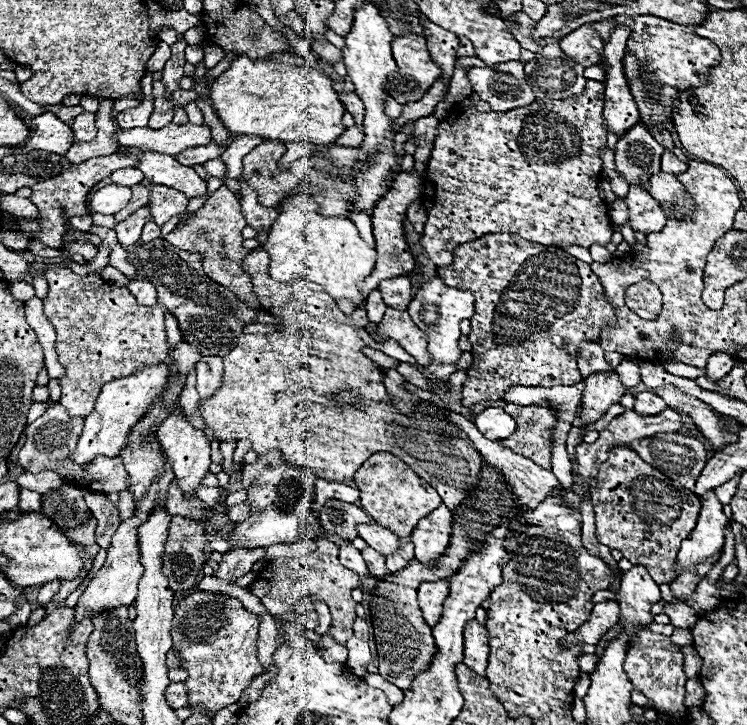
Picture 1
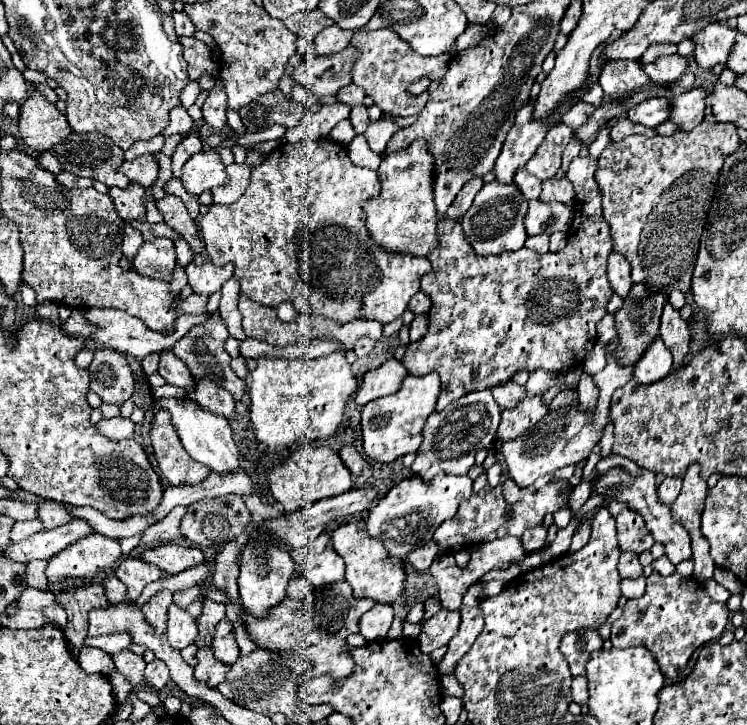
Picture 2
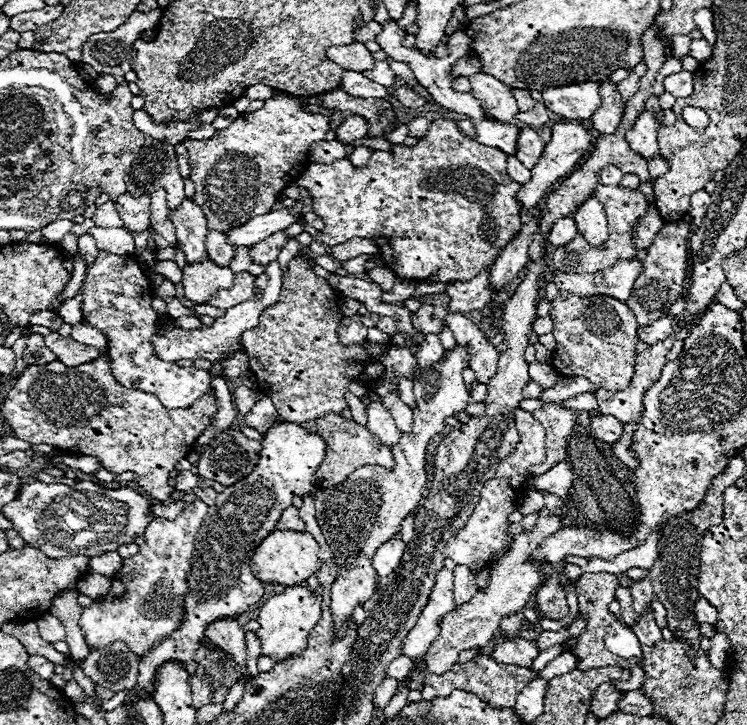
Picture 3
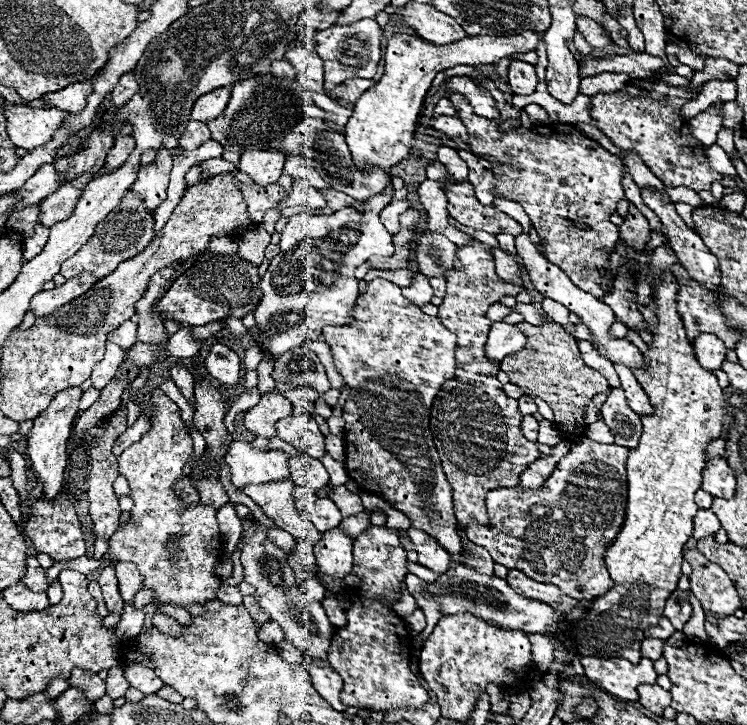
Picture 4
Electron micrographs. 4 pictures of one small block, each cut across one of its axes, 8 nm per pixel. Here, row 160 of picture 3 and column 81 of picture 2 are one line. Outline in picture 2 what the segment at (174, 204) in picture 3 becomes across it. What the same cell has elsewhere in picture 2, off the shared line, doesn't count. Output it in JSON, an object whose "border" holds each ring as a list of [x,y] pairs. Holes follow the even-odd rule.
{"border":[[[70,132],[68,138],[64,138],[56,146],[52,146],[52,154],[56,154],[62,168],[70,174],[88,176],[92,180],[100,180],[106,186],[120,186],[120,188],[128,186],[128,178],[124,178],[124,174],[116,172],[116,166],[120,164],[120,160],[124,160],[120,146],[116,146],[108,136],[104,136],[100,132],[86,132],[86,134]]]}

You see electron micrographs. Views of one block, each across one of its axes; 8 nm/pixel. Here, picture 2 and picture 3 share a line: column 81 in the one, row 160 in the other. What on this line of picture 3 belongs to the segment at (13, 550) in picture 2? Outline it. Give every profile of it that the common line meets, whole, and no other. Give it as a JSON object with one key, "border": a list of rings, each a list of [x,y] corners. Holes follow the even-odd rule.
{"border":[[[522,128],[516,146],[518,146],[516,158],[522,160],[522,164],[526,164],[526,168],[532,170],[534,164],[540,160],[540,156],[542,156],[546,144],[542,142],[542,138],[538,136],[536,130],[532,130],[532,128]]]}

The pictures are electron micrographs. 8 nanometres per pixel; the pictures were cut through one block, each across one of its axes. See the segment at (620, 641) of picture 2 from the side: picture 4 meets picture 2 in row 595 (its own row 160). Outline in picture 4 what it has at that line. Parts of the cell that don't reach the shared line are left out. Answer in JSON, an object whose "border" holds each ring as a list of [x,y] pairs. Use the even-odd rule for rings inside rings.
{"border":[[[636,78],[614,94],[592,96],[590,114],[616,146],[640,154],[664,184],[708,190],[712,182],[720,182],[724,176],[710,168],[704,144],[688,134],[688,120],[680,114],[682,106],[696,98],[698,92],[700,88],[690,90],[688,86],[668,86],[656,78]]]}

